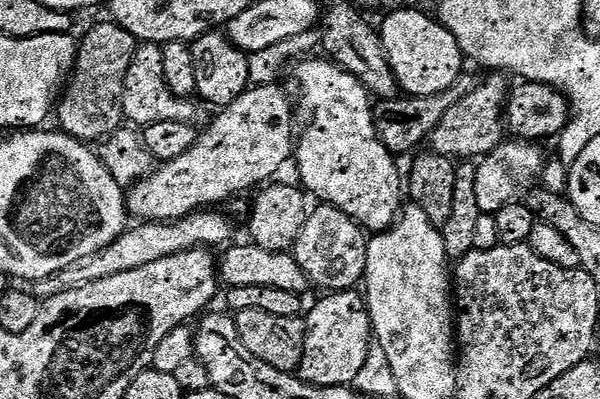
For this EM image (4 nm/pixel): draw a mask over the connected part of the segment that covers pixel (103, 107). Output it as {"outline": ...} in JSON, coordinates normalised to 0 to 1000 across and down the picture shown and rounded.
{"outline":[[[175,53],[147,78],[143,95],[158,120],[165,120],[168,133],[173,120],[193,128],[178,128],[167,143],[153,143],[153,158],[137,158],[137,173],[143,183],[130,183],[123,228],[117,233],[107,268],[93,268],[93,293],[98,326],[107,336],[135,356],[157,358],[177,348],[205,316],[208,291],[203,248],[212,216],[210,178],[228,125],[230,105],[217,83],[185,53]]]}

